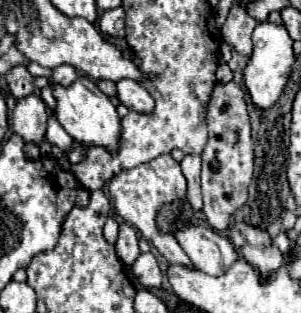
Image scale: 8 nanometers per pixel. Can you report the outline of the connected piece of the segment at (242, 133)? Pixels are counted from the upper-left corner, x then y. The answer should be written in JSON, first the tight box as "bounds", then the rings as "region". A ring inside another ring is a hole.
{"bounds":[201,83,255,231],"region":[[[217,83],[207,103],[207,127],[209,141],[201,153],[201,189],[203,189],[203,213],[215,231],[225,231],[233,223],[235,211],[247,201],[247,187],[255,169],[255,141],[251,137],[251,121],[247,113],[247,95],[235,83]]]}

